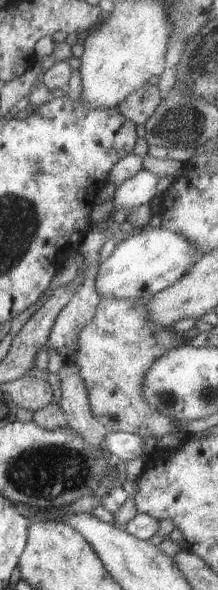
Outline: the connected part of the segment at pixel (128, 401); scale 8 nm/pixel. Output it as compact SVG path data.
M112 295L100 297L100 303L96 307L92 321L88 321L78 335L78 347L76 347L76 357L73 360L73 366L76 365L76 369L79 367L77 374L86 387L90 409L98 423L107 432L127 432L156 439L161 439L164 435L172 434L179 429L180 421L170 419L168 415L162 415L148 405L148 401L144 399L144 379L149 368L156 363L156 359L166 355L174 347L186 344L184 334L176 333L172 327L166 329L160 325L152 325L151 319L148 319L148 309L144 300L118 299Z

